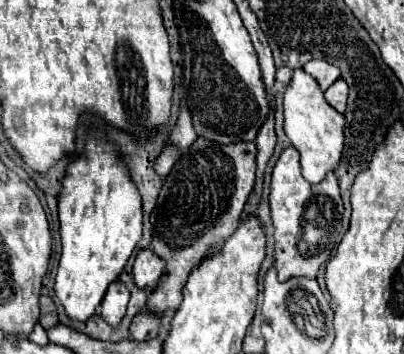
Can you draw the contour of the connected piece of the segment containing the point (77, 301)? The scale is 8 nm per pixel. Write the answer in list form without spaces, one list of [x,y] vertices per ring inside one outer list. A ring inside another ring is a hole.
[[[93,134],[85,154],[67,168],[59,196],[63,252],[55,278],[55,296],[71,320],[89,320],[101,304],[101,318],[111,328],[121,326],[129,290],[119,282],[119,276],[141,240],[141,216],[141,196],[129,178],[127,166],[109,144],[103,144],[99,134]]]

